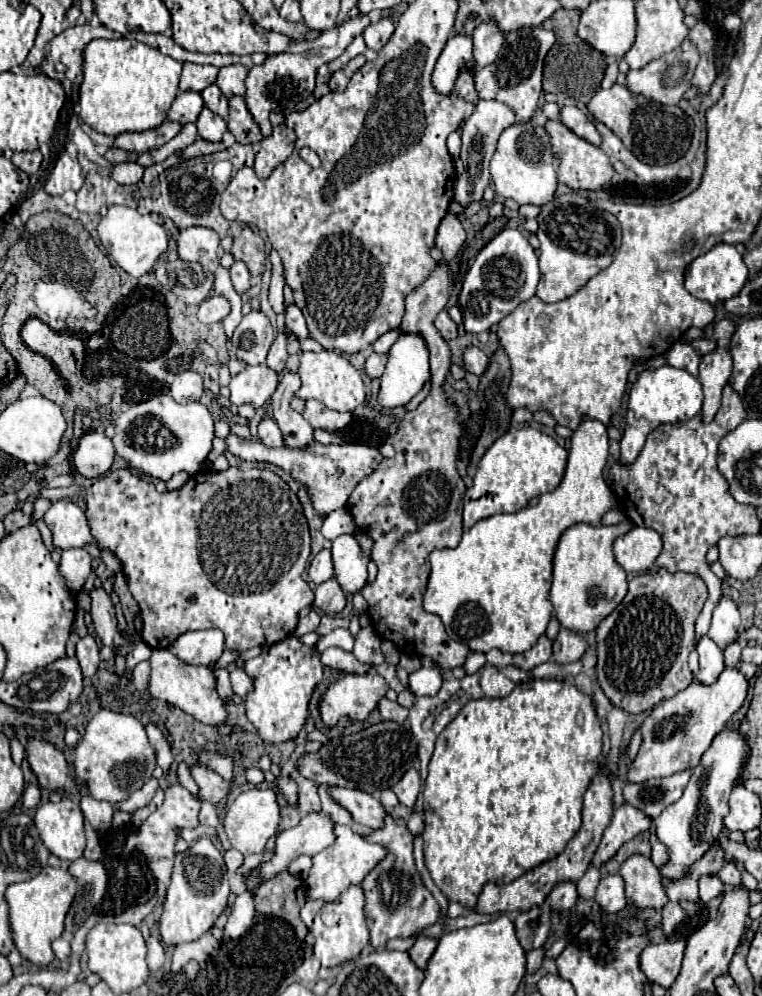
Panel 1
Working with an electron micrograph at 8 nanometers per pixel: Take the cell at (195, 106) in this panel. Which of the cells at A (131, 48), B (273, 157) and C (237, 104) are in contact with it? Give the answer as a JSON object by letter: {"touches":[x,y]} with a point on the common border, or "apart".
{"A":{"touches":[170,105]},"B":"apart","C":"apart"}

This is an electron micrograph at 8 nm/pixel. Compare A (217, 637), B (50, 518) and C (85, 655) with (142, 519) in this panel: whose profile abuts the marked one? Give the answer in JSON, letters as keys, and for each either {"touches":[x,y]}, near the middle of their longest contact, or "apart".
{"A":{"touches":[199,630]},"B":{"touches":[88,526]},"C":"apart"}

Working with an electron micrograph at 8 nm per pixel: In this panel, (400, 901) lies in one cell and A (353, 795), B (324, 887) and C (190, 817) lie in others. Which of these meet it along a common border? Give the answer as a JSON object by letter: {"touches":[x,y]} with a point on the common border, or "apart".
{"A":{"touches":[381,826]},"B":{"touches":[380,861]},"C":"apart"}

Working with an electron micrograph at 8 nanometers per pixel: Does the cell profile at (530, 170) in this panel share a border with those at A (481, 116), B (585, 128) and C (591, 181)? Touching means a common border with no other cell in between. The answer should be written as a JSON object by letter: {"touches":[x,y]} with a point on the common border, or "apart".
{"A":{"touches":[495,150]},"B":"apart","C":{"touches":[553,151]}}

